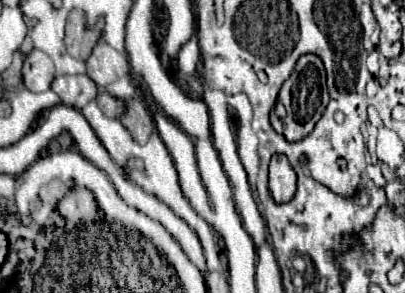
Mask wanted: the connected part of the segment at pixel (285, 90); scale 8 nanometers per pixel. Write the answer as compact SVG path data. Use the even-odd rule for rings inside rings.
M306 53L296 61L292 75L284 81L284 85L278 93L278 105L270 113L272 127L278 133L282 133L288 141L300 141L314 129L314 125L318 123L326 105L328 105L328 87L326 87L324 63L318 55Z

